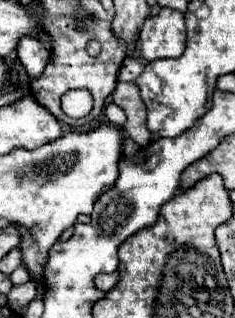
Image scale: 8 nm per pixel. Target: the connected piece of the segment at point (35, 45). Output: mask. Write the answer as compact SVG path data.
M24 36L18 42L16 54L18 54L18 60L24 64L28 78L40 76L48 58L50 58L50 52L44 48L44 44L38 38L32 38L32 36Z

